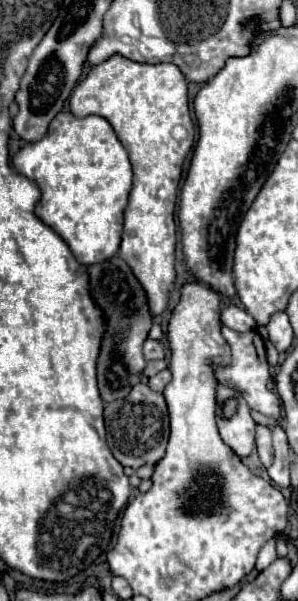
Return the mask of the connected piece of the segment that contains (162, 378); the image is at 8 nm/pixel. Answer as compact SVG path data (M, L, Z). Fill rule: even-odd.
M163 370L163 372L155 374L153 378L149 378L149 388L155 392L163 392L163 388L169 384L169 380L171 380L171 372Z

